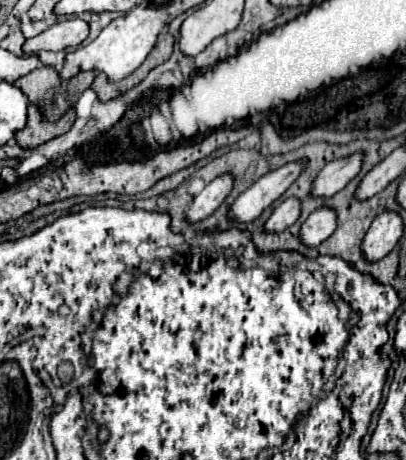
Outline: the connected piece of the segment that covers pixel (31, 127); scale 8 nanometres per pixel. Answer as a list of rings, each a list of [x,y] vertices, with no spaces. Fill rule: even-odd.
[[[28,105],[28,123],[22,131],[16,133],[16,141],[22,149],[34,149],[58,135],[64,135],[72,127],[74,121],[76,121],[74,109],[70,109],[56,123],[50,123],[50,121],[42,119],[42,115],[38,113],[38,109],[34,105]]]

